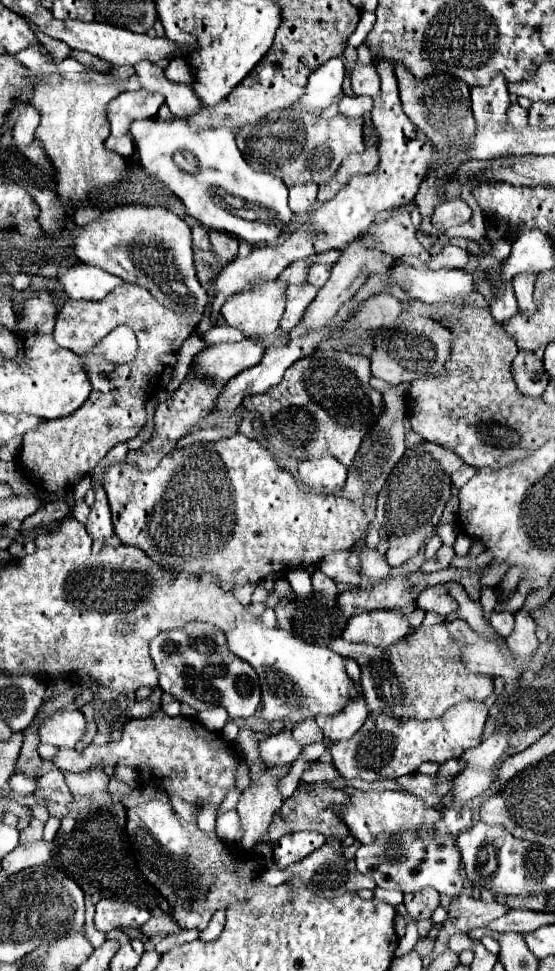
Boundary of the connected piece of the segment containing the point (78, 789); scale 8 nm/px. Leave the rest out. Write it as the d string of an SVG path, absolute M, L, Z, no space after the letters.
M91 768L81 774L65 772L65 780L73 792L73 796L91 796L93 792L105 792L109 776L101 768Z

